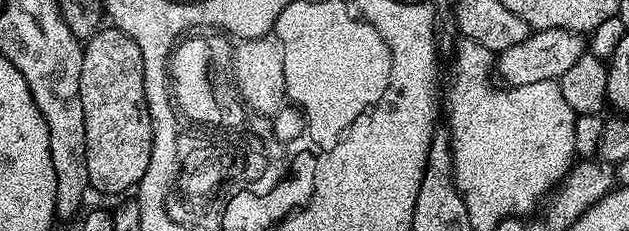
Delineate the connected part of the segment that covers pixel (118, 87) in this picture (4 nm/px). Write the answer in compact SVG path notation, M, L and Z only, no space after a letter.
M108 25L97 33L93 39L87 40L83 44L84 56L82 57L82 73L80 74L80 100L82 101L82 113L86 117L86 169L88 170L88 182L91 190L101 191L104 195L123 196L131 189L139 188L142 177L146 173L146 165L150 165L150 153L152 152L152 118L148 112L148 99L144 88L142 53L138 45L126 33L116 30L115 27Z

